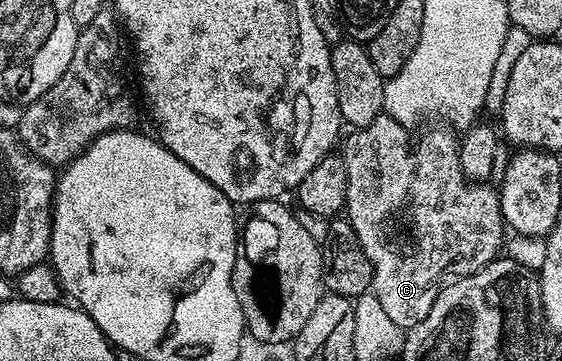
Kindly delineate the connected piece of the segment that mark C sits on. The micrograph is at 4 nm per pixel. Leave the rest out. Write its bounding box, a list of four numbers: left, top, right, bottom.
[342,114,505,330]

